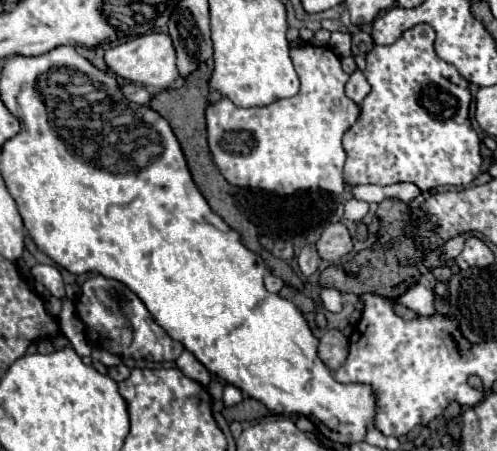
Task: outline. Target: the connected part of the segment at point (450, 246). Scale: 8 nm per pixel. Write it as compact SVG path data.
M455 236L455 238L451 238L451 240L445 244L443 260L453 260L453 258L457 258L459 252L463 252L463 242L465 242L463 236Z

